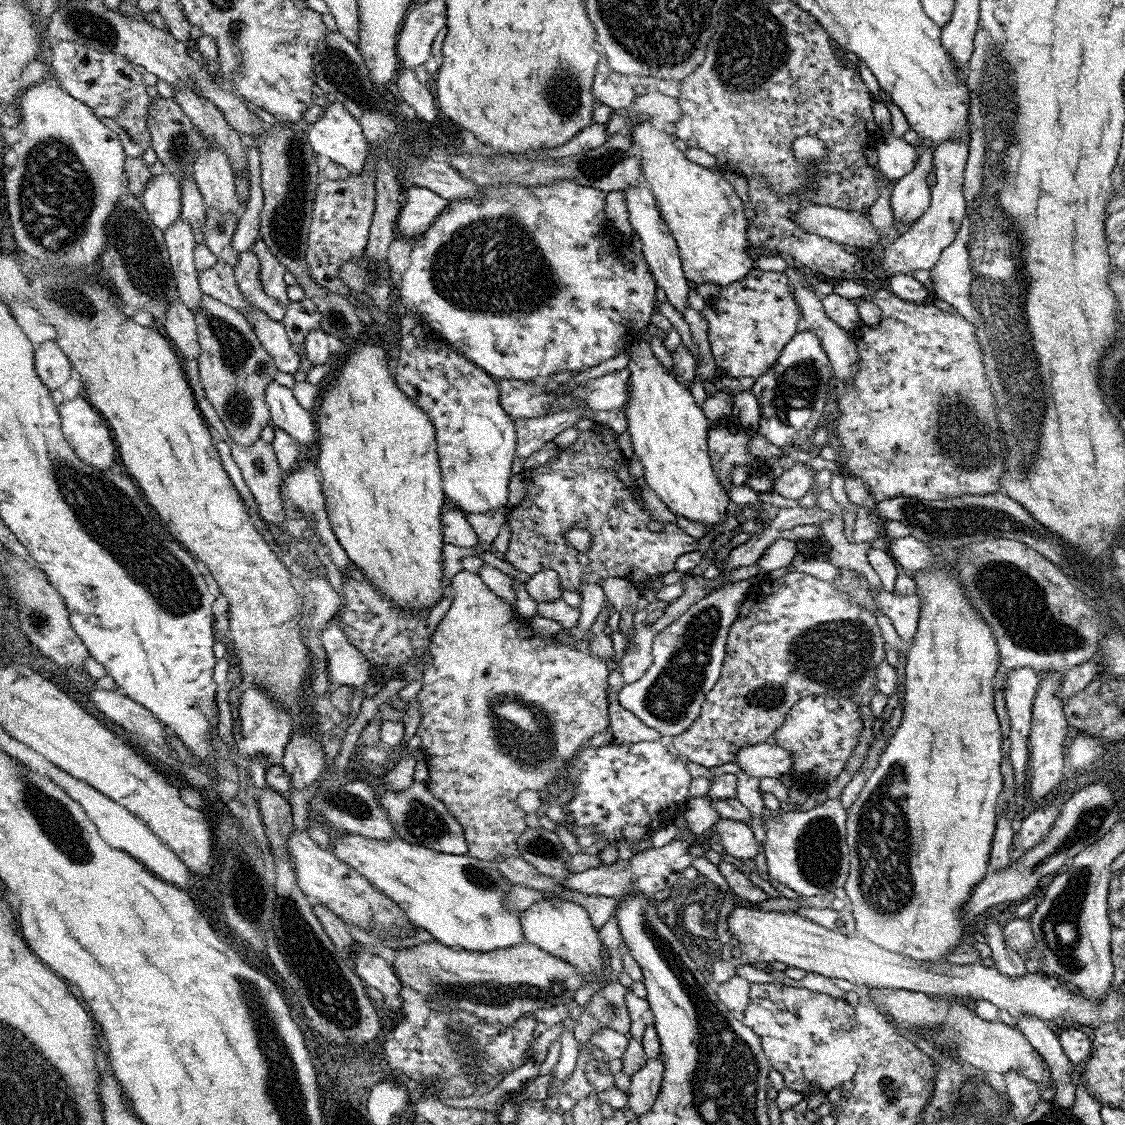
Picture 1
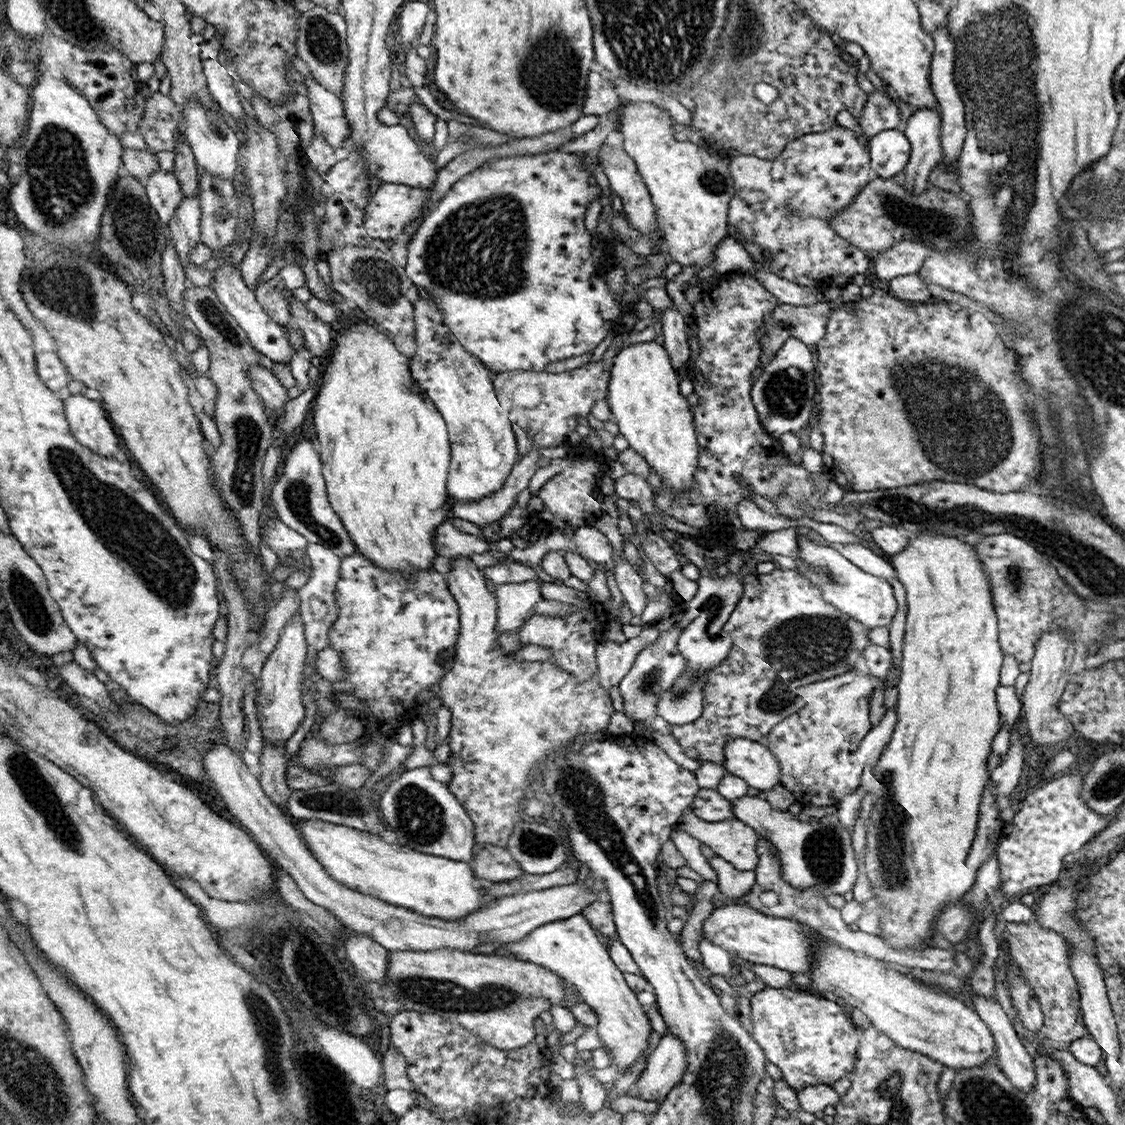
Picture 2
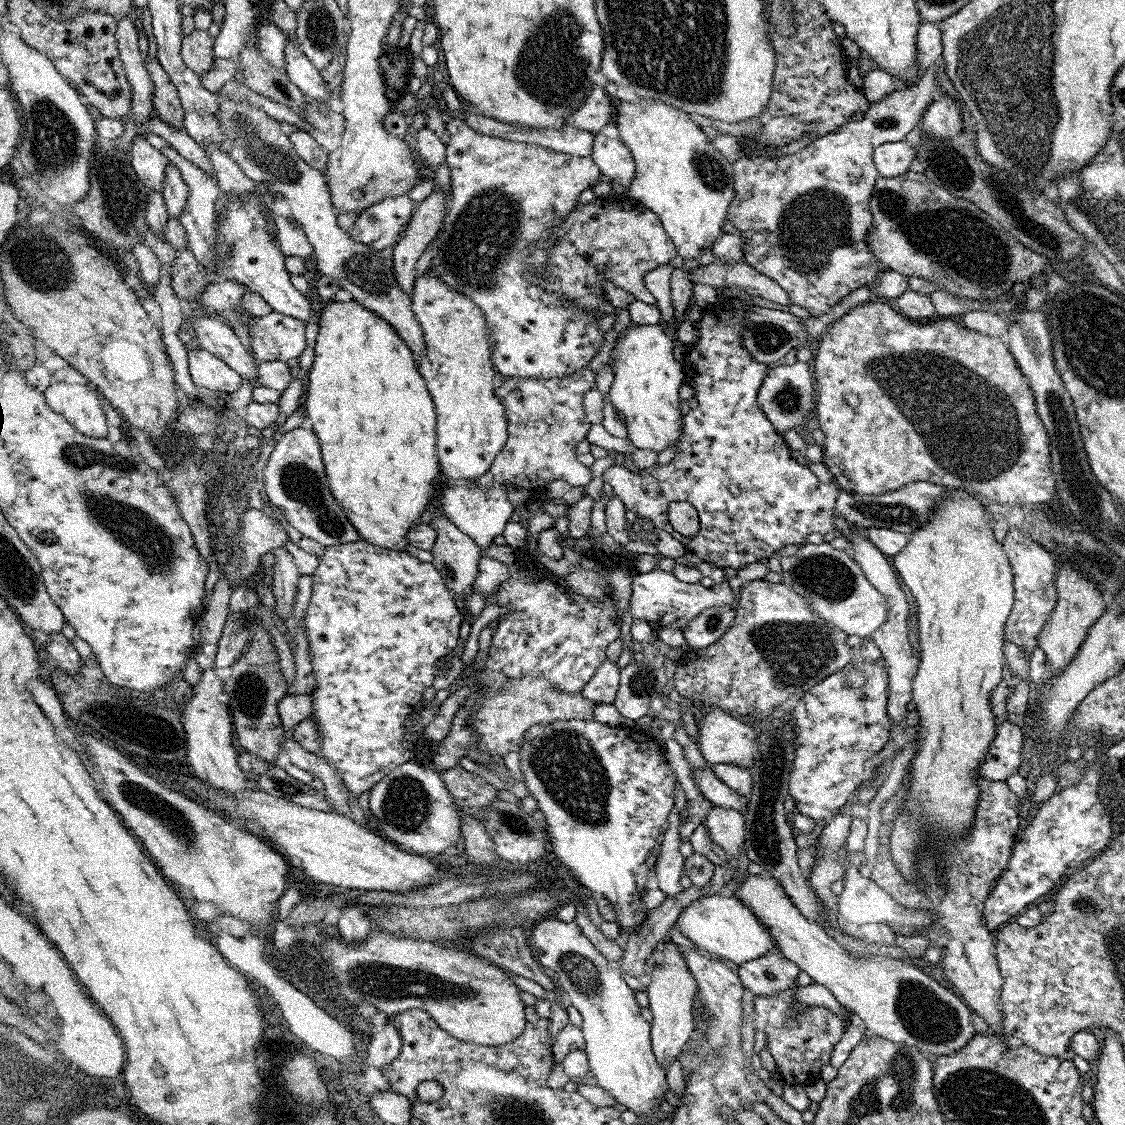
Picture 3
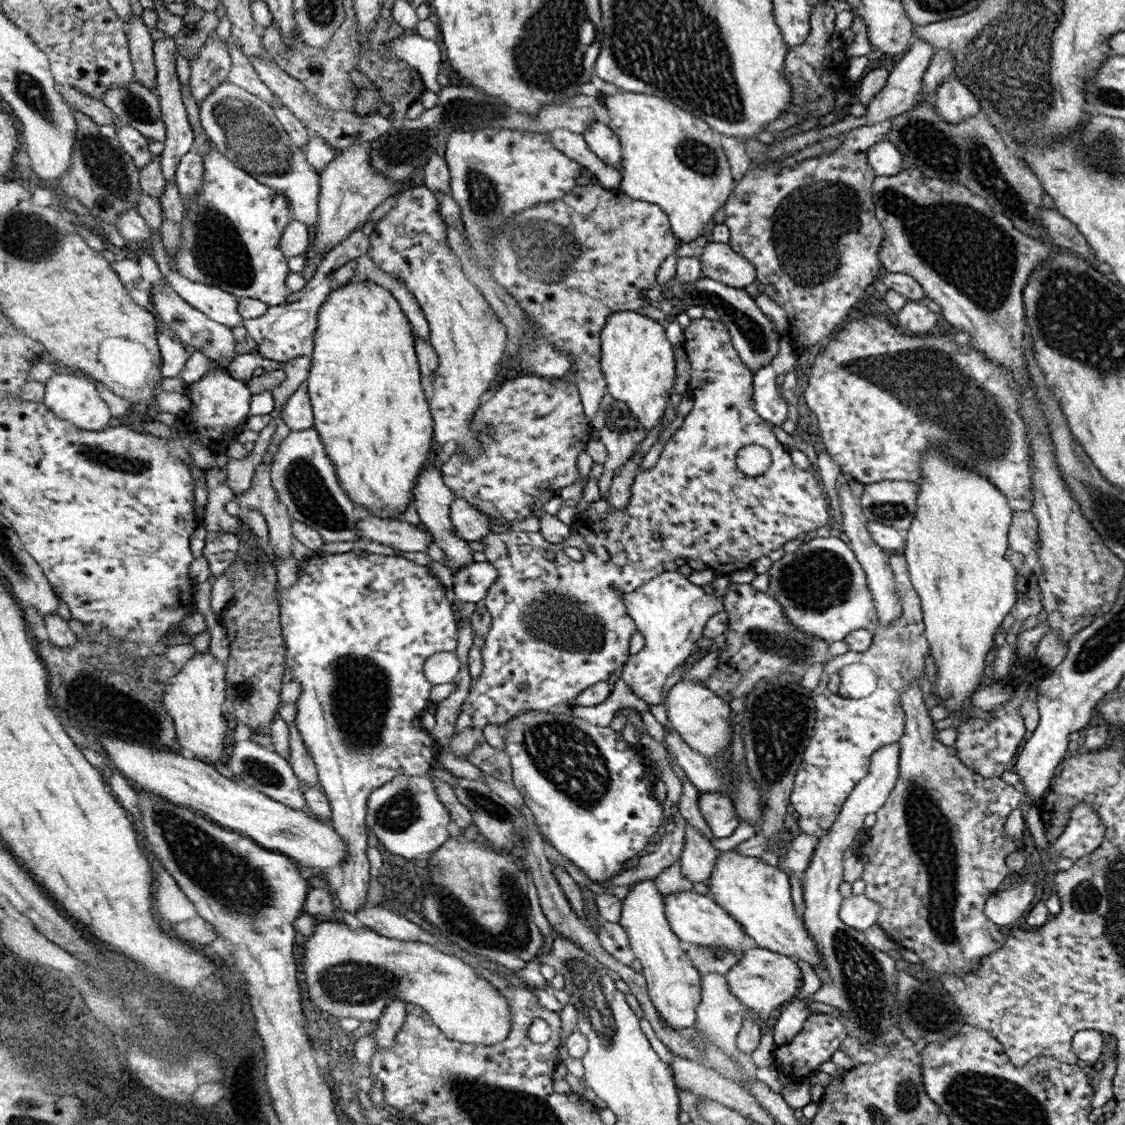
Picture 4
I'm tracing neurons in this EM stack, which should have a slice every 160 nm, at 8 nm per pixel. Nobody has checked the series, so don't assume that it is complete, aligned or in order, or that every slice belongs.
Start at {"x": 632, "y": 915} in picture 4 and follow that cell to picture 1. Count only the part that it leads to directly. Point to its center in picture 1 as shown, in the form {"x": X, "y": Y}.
{"x": 645, "y": 1087}

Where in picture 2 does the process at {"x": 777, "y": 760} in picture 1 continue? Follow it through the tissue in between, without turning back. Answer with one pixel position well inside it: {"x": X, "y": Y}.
{"x": 756, "y": 764}

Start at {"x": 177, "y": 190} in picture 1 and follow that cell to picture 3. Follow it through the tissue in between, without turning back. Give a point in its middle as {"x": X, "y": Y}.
{"x": 151, "y": 165}

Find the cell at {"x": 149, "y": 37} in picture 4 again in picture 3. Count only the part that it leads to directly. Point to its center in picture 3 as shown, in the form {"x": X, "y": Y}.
{"x": 168, "y": 102}

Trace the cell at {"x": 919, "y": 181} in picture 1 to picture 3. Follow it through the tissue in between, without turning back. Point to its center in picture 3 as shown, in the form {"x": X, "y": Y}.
{"x": 943, "y": 119}

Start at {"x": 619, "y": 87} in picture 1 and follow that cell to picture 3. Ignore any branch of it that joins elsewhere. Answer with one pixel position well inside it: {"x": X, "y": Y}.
{"x": 599, "y": 111}

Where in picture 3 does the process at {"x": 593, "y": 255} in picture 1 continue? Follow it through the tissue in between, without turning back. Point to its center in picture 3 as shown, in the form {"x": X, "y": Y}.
{"x": 507, "y": 197}

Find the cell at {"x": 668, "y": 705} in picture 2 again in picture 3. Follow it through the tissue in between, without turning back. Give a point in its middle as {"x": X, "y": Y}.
{"x": 706, "y": 629}

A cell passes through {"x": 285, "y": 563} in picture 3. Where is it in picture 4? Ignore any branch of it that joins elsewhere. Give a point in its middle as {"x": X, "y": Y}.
{"x": 261, "y": 497}

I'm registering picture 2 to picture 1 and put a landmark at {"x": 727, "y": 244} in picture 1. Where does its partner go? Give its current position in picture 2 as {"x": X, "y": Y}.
{"x": 721, "y": 237}

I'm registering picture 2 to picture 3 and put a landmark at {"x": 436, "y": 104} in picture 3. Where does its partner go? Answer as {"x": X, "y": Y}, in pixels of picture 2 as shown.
{"x": 430, "y": 97}

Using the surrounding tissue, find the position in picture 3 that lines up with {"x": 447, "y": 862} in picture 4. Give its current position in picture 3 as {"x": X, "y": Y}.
{"x": 447, "y": 862}

